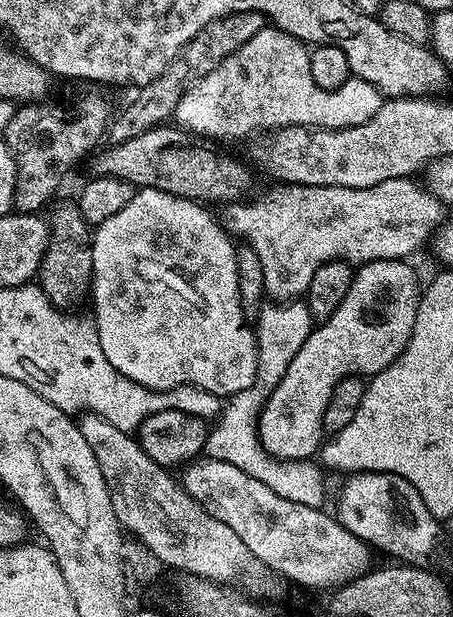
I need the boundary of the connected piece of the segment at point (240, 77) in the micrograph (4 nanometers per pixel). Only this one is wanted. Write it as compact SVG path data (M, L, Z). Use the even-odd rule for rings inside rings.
M264 25L261 32L254 34L233 56L217 67L209 76L198 79L194 84L188 85L187 91L181 96L173 115L174 121L182 129L196 135L204 136L209 140L224 138L231 142L234 138L247 138L258 130L274 132L285 126L314 126L321 130L340 130L350 126L360 126L373 116L377 116L380 103L363 102L369 93L366 82L360 78L350 77L347 83L336 90L326 90L313 80L313 72L309 72L309 60L311 50L292 34L286 34L283 30L276 30L274 26Z

